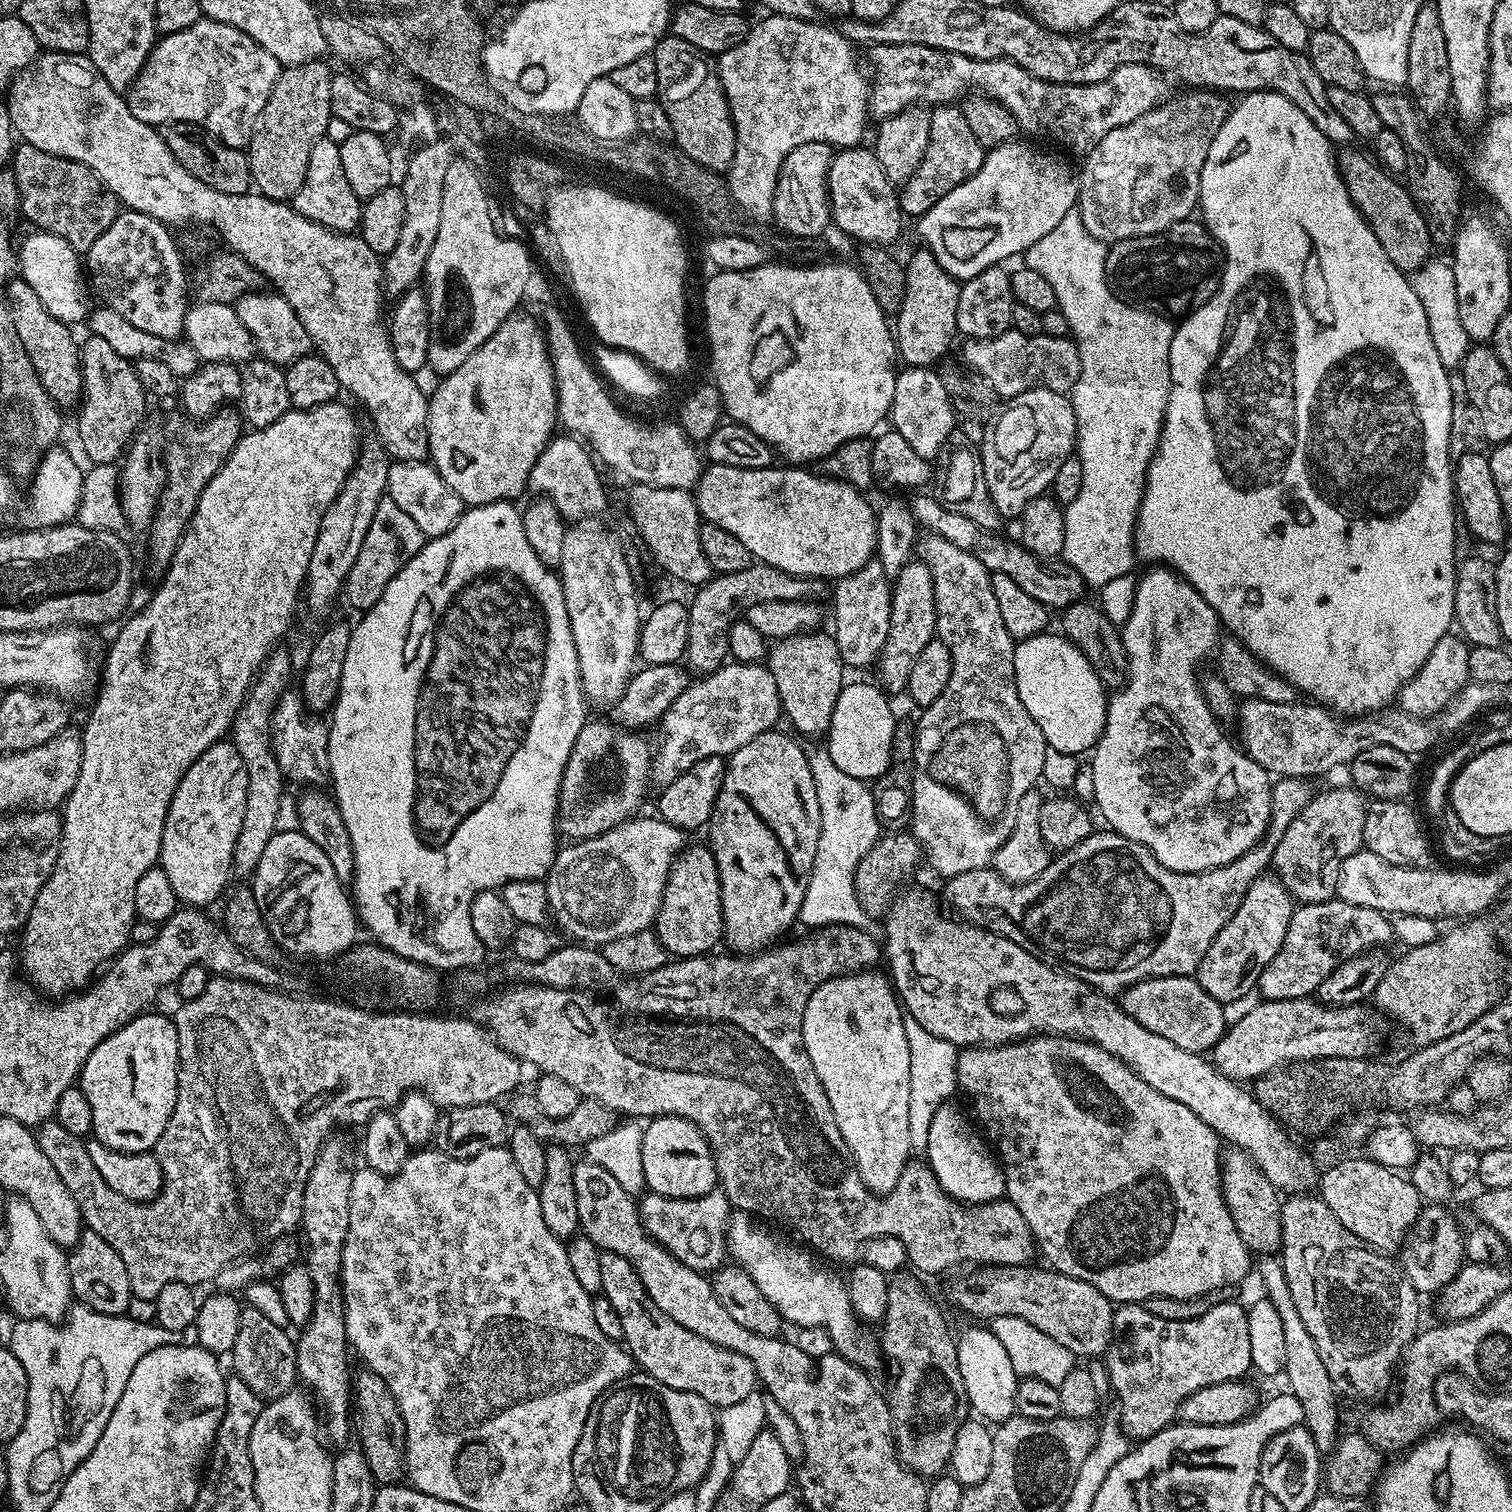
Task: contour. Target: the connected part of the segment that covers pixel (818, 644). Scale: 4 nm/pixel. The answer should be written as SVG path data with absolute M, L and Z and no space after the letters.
M824 630L811 634L786 636L775 641L766 653L766 666L774 674L774 686L778 686L783 715L804 736L827 737L830 718L834 714L834 702L846 683L846 665L839 653L836 640Z

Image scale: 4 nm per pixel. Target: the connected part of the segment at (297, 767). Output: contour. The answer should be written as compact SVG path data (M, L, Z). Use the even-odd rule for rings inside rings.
M289 690L280 696L275 714L272 716L272 749L275 750L279 768L283 770L285 777L291 783L294 781L304 784L300 786L322 786L329 781L328 727L325 721L320 722L319 720L321 720L319 717L308 711L304 704L304 697L300 695L299 691Z

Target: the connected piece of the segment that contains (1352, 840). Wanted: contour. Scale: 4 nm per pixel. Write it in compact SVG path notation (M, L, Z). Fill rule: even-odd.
M1347 787L1317 791L1302 814L1286 826L1286 834L1282 834L1282 842L1274 850L1271 867L1288 887L1293 901L1321 904L1333 899L1342 862L1364 848L1366 800L1355 787Z

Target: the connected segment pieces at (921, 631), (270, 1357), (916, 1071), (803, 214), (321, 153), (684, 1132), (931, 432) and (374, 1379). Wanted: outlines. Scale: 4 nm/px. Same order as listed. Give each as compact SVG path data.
M912 558L891 585L891 606L889 616L889 633L886 634L885 646L878 659L880 680L883 691L903 693L908 687L910 666L914 666L914 658L922 654L922 650L936 636L936 603L934 602L934 582L932 575L923 560Z
M244 1306L240 1309L240 1317L238 1318L238 1338L234 1342L230 1359L234 1367L235 1375L242 1378L242 1382L246 1382L246 1386L250 1386L250 1390L254 1390L254 1394L260 1396L261 1401L267 1402L276 1400L282 1394L293 1391L297 1387L298 1377L296 1375L296 1345L293 1337L285 1331L285 1329L274 1326L274 1322L270 1322L270 1318L266 1318L266 1314L262 1314L262 1310L251 1306Z
M908 1018L904 1021L906 1042L910 1042L910 1142L913 1149L924 1150L928 1147L930 1122L934 1122L934 1114L942 1104L949 1103L952 1095L957 1095L956 1083L956 1045L946 1042L946 1038L938 1038L918 1026Z
M811 140L786 154L772 203L772 216L779 231L819 237L824 232L823 228L829 227L832 208L828 204L828 170L833 155L833 145L822 140Z
M325 138L314 142L314 150L310 150L310 162L306 166L306 178L294 197L294 207L297 212L332 232L357 231L360 223L362 202L350 190L350 182L346 182L346 170L342 170L342 154L340 145L334 139Z
M653 1116L643 1125L643 1130L642 1174L648 1192L675 1200L689 1200L717 1187L712 1148L697 1124L677 1116Z
M904 366L897 371L894 382L894 402L890 413L893 429L902 434L902 438L913 447L922 458L931 461L939 454L944 444L947 442L951 432L955 433L958 428L958 413L955 409L951 396L946 394L946 386L942 386L942 378L935 367L913 368Z
M360 1370L357 1376L355 1373L354 1420L355 1423L356 1420L360 1423L358 1447L364 1453L377 1485L383 1486L399 1481L404 1459L404 1429L394 1394L390 1394L386 1382L382 1382L378 1374L367 1370Z

